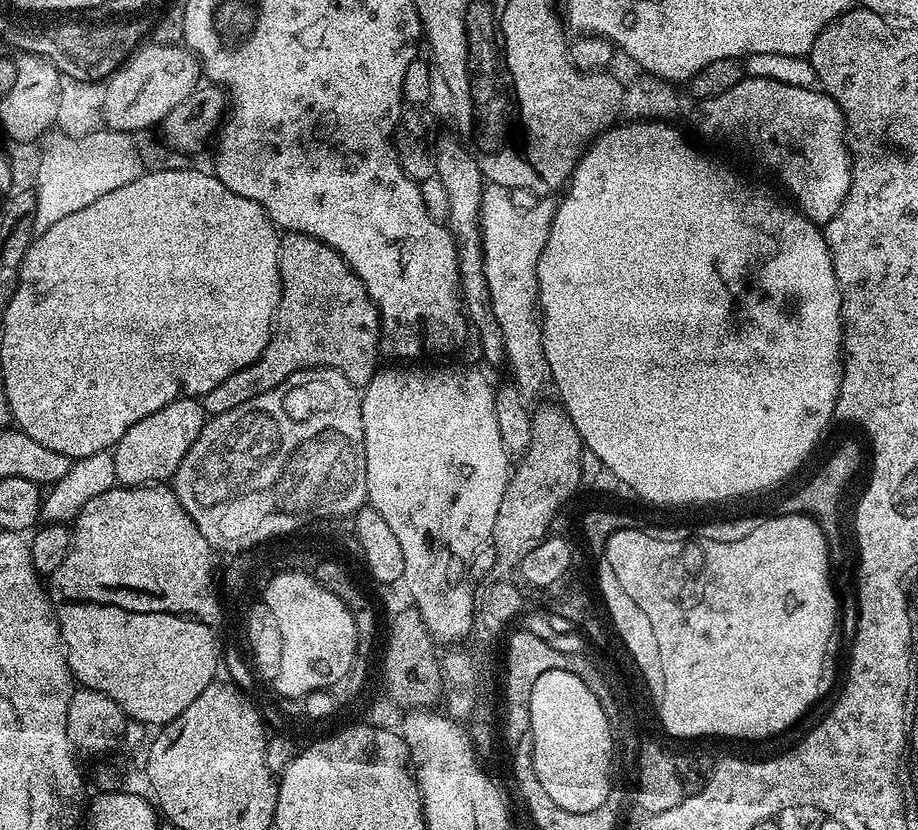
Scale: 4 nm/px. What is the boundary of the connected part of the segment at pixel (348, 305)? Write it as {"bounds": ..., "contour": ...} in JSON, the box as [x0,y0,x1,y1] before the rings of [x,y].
{"bounds":[202,232,380,416],"contour":[[[289,232],[280,242],[280,301],[276,311],[276,322],[272,325],[272,337],[253,364],[230,374],[223,382],[218,382],[202,398],[204,411],[208,416],[226,414],[266,390],[274,390],[295,372],[306,368],[337,368],[348,381],[357,386],[369,384],[378,371],[376,356],[380,352],[380,315],[376,305],[368,296],[366,286],[352,273],[352,267],[330,246],[306,234]]]}

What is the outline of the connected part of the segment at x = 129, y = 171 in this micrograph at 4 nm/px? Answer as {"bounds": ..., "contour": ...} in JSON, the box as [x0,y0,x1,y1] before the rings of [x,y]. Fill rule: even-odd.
{"bounds":[33,139,138,234],"contour":[[[54,139],[49,149],[49,157],[42,162],[40,189],[36,194],[36,213],[34,214],[33,233],[39,234],[50,230],[54,222],[74,214],[74,210],[82,210],[82,206],[90,206],[90,202],[102,198],[102,194],[110,194],[110,190],[118,190],[118,186],[126,186],[126,182],[134,182],[138,178],[137,156],[84,156],[84,140],[66,143],[60,152],[62,140]]]}

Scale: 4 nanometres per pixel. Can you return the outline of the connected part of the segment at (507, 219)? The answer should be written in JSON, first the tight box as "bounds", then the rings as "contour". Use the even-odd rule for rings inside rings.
{"bounds":[480,184,557,396],"contour":[[[488,184],[482,194],[480,204],[480,237],[482,238],[482,254],[484,255],[484,274],[486,286],[490,286],[490,302],[494,306],[494,318],[498,318],[498,326],[502,326],[502,342],[507,367],[512,367],[511,379],[516,389],[525,396],[540,396],[544,387],[549,387],[550,377],[546,350],[544,349],[544,326],[540,311],[540,287],[538,286],[538,262],[542,258],[542,250],[546,246],[546,238],[550,238],[550,226],[554,222],[557,201],[552,198],[540,198],[529,208],[519,208],[512,201],[513,193],[497,184]]]}

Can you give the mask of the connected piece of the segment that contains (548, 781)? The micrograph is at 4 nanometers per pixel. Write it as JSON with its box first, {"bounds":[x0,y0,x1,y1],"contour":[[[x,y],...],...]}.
{"bounds":[530,670,614,814],"contour":[[[546,670],[530,695],[530,743],[532,746],[532,765],[538,774],[538,782],[542,782],[542,790],[554,798],[562,810],[570,810],[574,814],[582,814],[590,810],[598,810],[602,802],[614,791],[614,772],[608,763],[612,756],[611,730],[607,724],[607,712],[598,702],[598,698],[574,674],[566,670]]]}

